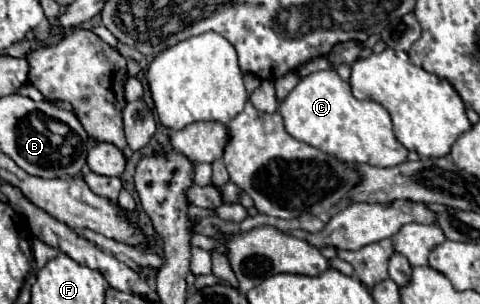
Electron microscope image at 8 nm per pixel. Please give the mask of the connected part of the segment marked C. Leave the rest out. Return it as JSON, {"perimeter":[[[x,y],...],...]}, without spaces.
{"perimeter":[[[334,70],[312,72],[300,78],[296,88],[286,96],[278,112],[284,118],[286,130],[300,142],[306,142],[342,162],[358,162],[390,168],[408,158],[408,150],[396,140],[388,110],[372,100],[356,100],[350,84],[340,80]]]}

